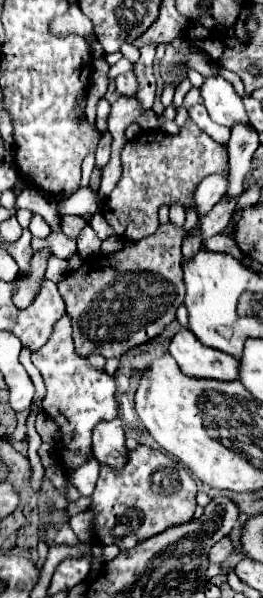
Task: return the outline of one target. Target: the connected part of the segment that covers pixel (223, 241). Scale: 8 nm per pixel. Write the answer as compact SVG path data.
M214 234L214 236L206 238L204 240L204 248L206 250L214 250L214 252L230 252L234 258L244 260L244 254L238 250L236 242L232 242L230 236L226 236L226 234Z

